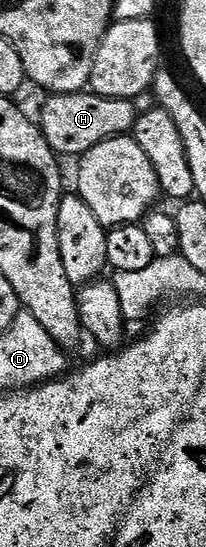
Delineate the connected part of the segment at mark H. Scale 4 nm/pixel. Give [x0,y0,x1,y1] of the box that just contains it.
[38,91,135,159]

